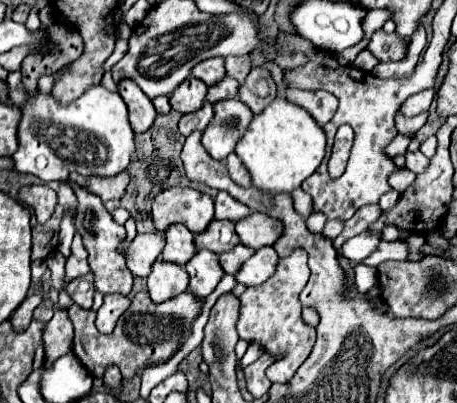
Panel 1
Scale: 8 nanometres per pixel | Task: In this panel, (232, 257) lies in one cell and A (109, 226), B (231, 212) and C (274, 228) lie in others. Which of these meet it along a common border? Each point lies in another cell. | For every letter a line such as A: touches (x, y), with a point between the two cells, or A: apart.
A: apart
B: apart
C: touches (247, 245)

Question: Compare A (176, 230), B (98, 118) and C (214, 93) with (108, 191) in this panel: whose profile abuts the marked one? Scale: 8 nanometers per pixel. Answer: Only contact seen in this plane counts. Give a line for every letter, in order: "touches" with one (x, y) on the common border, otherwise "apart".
A: apart
B: touches (95, 175)
C: apart

